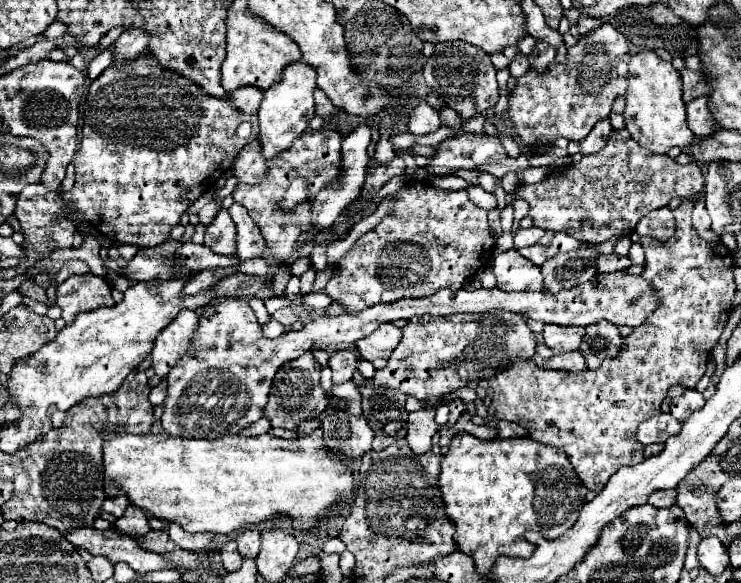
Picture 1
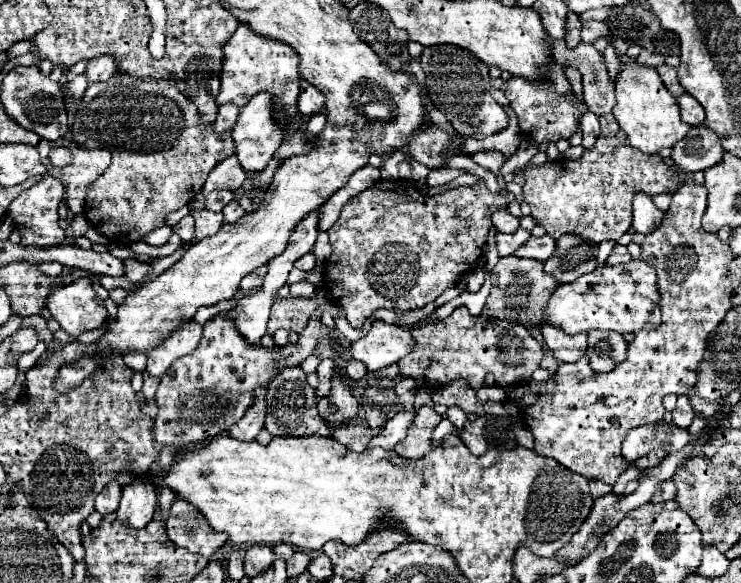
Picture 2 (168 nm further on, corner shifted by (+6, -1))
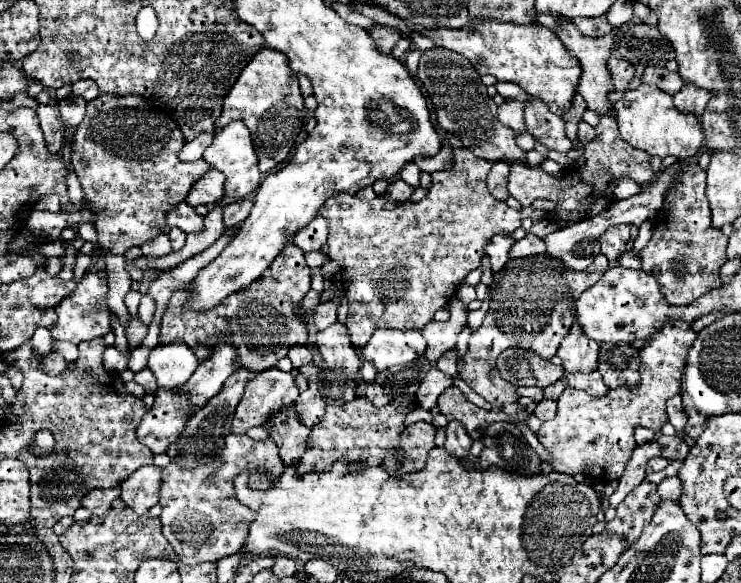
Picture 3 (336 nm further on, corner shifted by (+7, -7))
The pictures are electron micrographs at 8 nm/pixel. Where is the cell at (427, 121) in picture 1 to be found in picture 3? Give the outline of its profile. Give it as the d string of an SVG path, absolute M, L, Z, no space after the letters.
M465 147L453 149L453 155L455 165L449 171L443 171L443 175L433 173L433 187L419 203L389 203L383 197L365 201L357 195L341 195L329 197L329 201L325 201L317 211L317 215L325 217L329 223L329 257L339 261L351 275L351 283L345 291L349 301L345 325L355 347L365 347L375 329L423 329L429 321L433 321L435 311L449 305L459 281L481 265L485 241L489 241L495 233L511 235L517 227L521 227L519 211L489 197L485 181L491 163L473 157L473 153Z

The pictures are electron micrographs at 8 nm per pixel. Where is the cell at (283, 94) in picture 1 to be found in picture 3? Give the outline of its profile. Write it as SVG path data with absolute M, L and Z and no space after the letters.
M233 121L225 129L221 129L215 135L213 143L205 149L203 159L213 169L217 169L225 175L225 195L229 195L229 197L247 197L259 187L259 181L261 181L259 163L257 163L257 155L255 155L249 131L245 129L243 121Z

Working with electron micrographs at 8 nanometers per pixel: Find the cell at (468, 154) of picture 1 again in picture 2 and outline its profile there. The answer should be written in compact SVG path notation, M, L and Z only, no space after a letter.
M482 151L482 153L474 153L472 159L474 159L480 167L484 167L484 169L488 169L488 171L492 171L492 173L498 173L500 167L502 167L504 161L506 161L506 157L504 157L500 151Z

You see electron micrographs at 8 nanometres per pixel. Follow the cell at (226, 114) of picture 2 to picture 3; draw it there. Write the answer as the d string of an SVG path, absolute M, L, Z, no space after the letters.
M203 133L203 135L199 135L197 139L193 139L191 143L185 143L183 149L179 151L179 159L181 159L181 161L197 161L197 159L201 159L203 151L211 145L213 137L215 137L215 135Z

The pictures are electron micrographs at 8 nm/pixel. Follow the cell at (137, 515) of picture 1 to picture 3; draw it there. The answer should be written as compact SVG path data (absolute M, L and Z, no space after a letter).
M143 465L121 483L121 499L135 513L145 513L159 501L161 467Z

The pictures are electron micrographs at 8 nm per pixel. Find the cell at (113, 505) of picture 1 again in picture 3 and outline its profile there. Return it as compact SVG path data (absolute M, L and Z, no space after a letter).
M119 485L109 487L109 489L91 489L81 499L81 505L89 509L91 513L107 513L107 509L111 509L111 501L117 499L119 493L121 493Z

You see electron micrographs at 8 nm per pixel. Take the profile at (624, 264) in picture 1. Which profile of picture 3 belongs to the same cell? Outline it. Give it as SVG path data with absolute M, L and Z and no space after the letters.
M625 251L625 253L619 257L619 265L621 265L621 267L629 267L629 269L641 269L639 251Z

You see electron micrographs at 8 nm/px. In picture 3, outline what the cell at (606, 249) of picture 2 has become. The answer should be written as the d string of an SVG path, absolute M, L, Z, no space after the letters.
M549 253L531 255L525 259L511 259L505 269L495 273L493 283L489 285L489 313L485 315L481 327L471 335L467 353L457 359L457 371L459 377L475 389L485 401L491 403L491 409L479 409L471 405L467 399L455 397L451 391L439 397L439 409L449 421L459 421L467 429L467 433L473 439L481 439L489 425L497 421L509 421L509 423L525 423L529 413L525 407L519 405L517 387L505 381L501 377L495 377L495 359L497 355L507 347L523 347L537 353L541 359L551 359L561 339L569 333L573 321L575 321L575 301L577 297L595 285L601 275L609 269L609 263L605 255L595 256L593 265L589 265L585 271L573 271Z

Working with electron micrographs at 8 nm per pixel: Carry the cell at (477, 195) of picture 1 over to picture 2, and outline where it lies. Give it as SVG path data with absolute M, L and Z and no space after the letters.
M496 209L496 211L492 211L490 213L490 219L492 219L492 223L494 223L494 227L498 229L498 231L506 231L506 233L510 233L510 231L516 231L518 227L520 227L520 219L518 217L512 217L506 209Z

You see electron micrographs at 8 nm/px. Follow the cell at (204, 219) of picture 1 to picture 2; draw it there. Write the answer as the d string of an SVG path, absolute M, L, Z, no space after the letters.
M188 213L174 229L184 243L190 243L194 239L194 217L192 217L192 213Z

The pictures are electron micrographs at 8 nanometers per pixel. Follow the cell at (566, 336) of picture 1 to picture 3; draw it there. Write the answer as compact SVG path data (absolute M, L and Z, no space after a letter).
M575 323L565 341L561 341L557 357L561 359L561 365L567 373L591 373L597 369L599 347L601 345L589 339L581 325Z

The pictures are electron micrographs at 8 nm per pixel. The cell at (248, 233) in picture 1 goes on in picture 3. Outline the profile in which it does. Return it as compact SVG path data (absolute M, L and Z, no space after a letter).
M245 197L241 201L225 205L225 209L223 209L225 225L233 227L233 225L239 225L241 221L245 221L245 217L249 217L249 209L251 207L253 207L253 197Z

